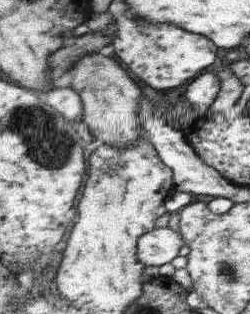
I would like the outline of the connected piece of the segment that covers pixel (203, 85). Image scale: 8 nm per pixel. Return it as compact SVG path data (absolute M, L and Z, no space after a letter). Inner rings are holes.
M205 72L199 79L194 78L186 87L185 97L192 103L193 113L206 115L213 101L217 99L219 91L221 91L221 81L217 78L217 74Z

